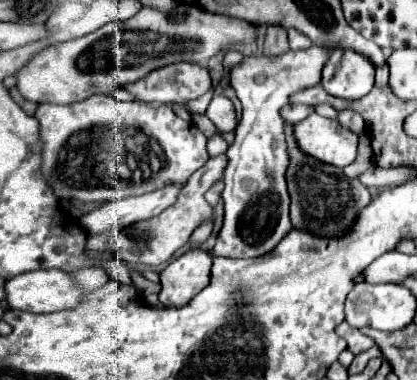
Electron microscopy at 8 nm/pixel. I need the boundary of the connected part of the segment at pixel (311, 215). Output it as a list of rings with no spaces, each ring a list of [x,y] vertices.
[[[285,124],[285,132],[287,132],[289,154],[291,154],[287,182],[289,182],[289,194],[291,194],[293,226],[313,232],[317,236],[337,236],[337,234],[345,232],[355,218],[357,206],[369,204],[369,200],[371,200],[369,190],[357,178],[347,178],[341,168],[323,164],[311,156],[303,154],[291,136],[291,124]]]

